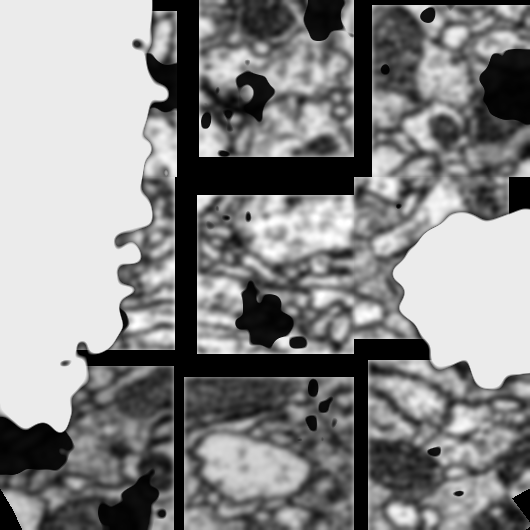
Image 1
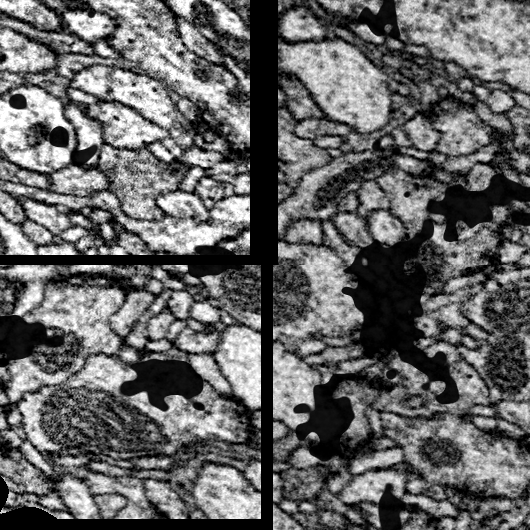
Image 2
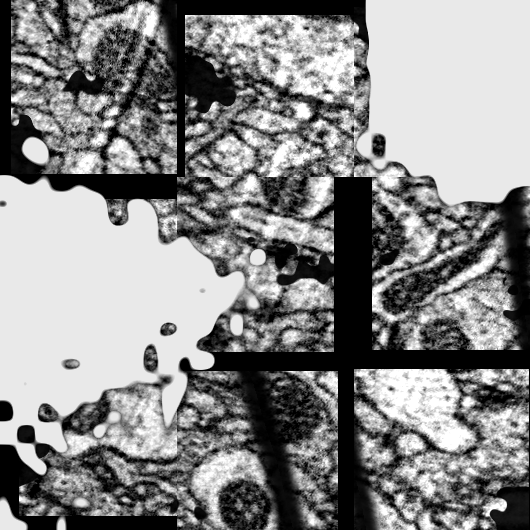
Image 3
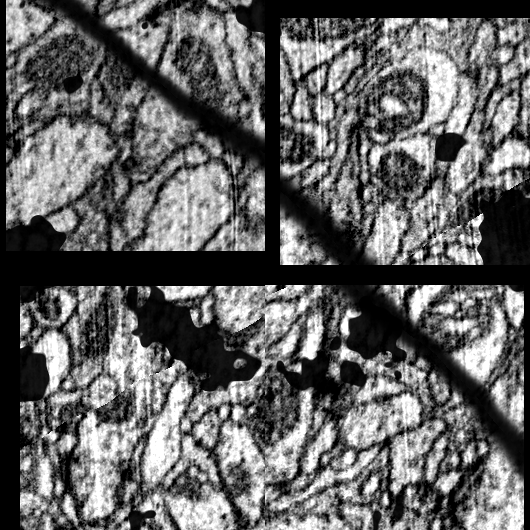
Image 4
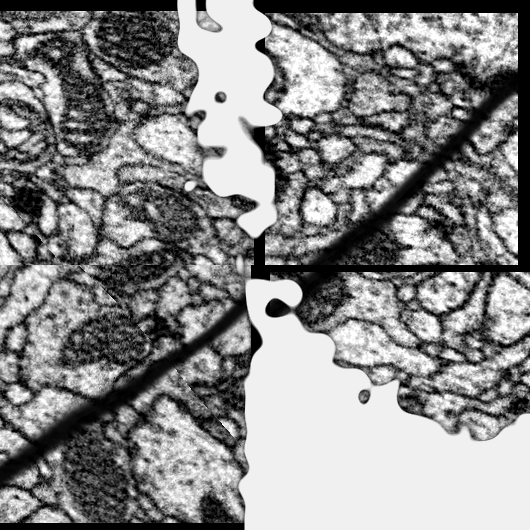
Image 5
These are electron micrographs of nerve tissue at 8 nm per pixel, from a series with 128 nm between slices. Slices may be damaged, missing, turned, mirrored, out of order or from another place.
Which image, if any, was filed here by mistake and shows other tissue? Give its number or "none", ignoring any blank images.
none

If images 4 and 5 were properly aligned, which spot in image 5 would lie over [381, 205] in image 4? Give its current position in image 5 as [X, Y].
[122, 144]

